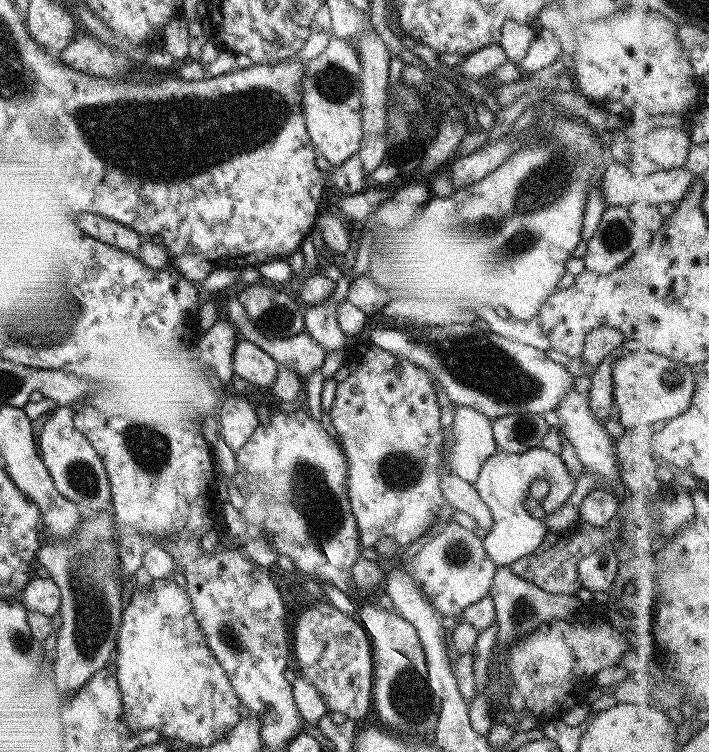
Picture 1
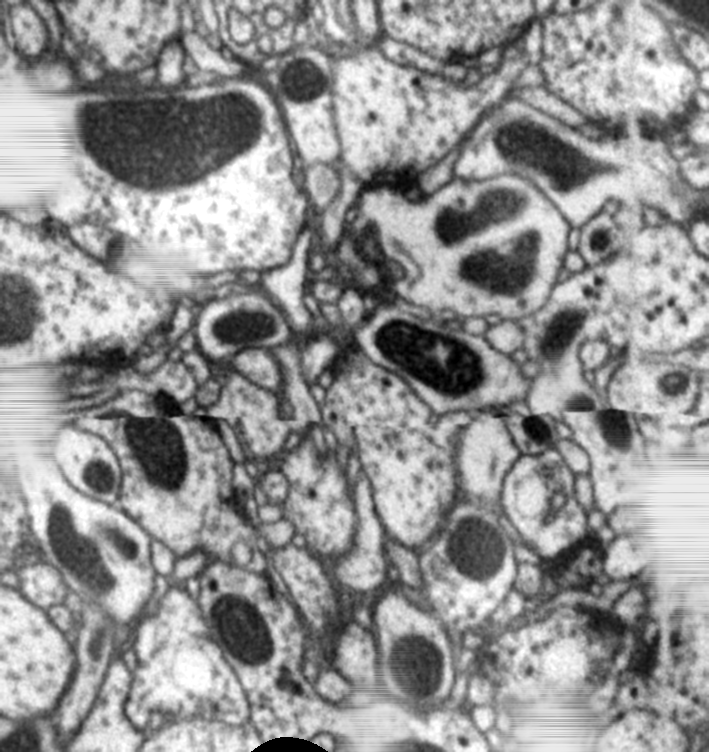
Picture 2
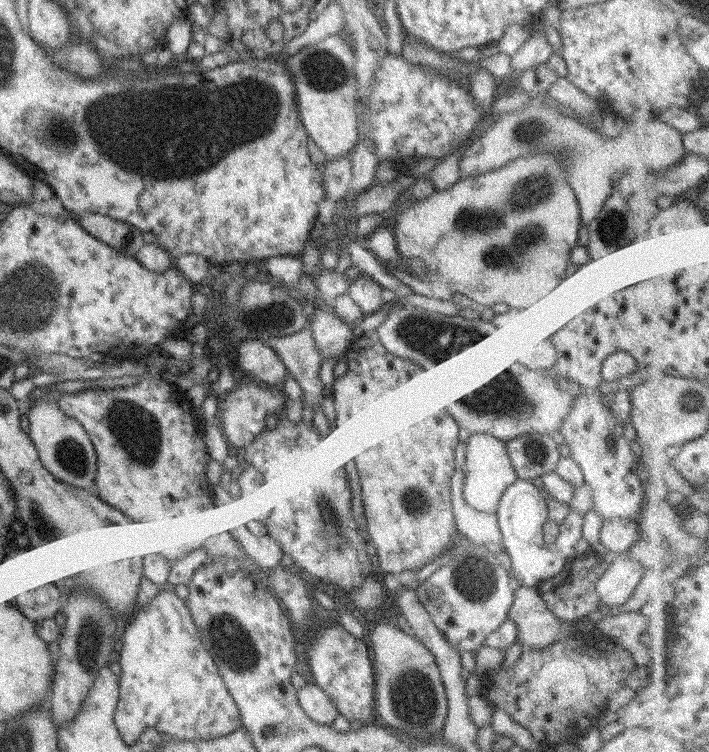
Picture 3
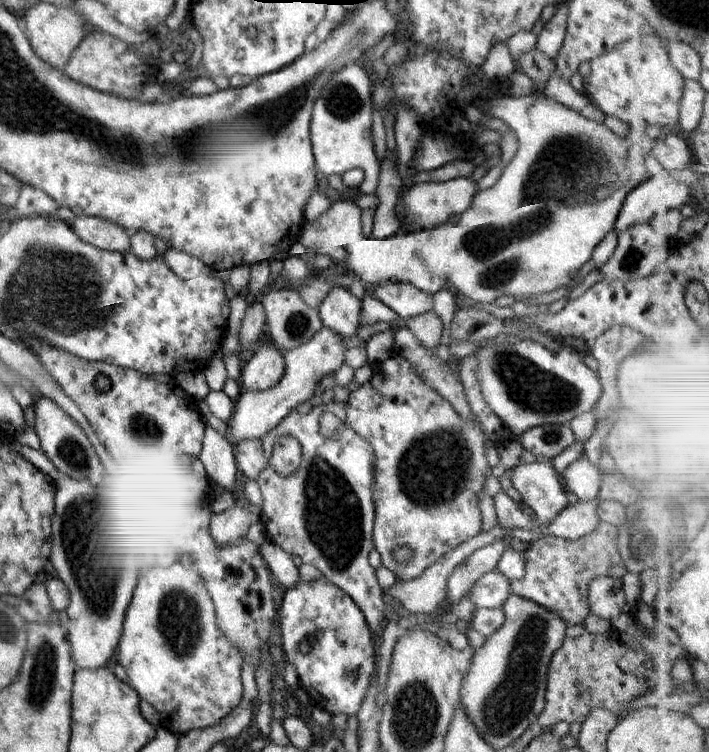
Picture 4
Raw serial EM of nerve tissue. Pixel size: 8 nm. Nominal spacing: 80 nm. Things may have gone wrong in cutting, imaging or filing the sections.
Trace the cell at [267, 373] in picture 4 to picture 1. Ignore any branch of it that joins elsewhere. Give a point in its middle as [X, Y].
[249, 362]

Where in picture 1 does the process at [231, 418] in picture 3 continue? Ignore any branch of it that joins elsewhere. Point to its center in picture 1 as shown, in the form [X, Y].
[238, 420]

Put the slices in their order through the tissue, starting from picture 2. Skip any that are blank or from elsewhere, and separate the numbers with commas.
2, 3, 1, 4

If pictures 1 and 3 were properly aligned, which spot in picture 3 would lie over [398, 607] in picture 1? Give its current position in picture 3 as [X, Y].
[415, 635]

